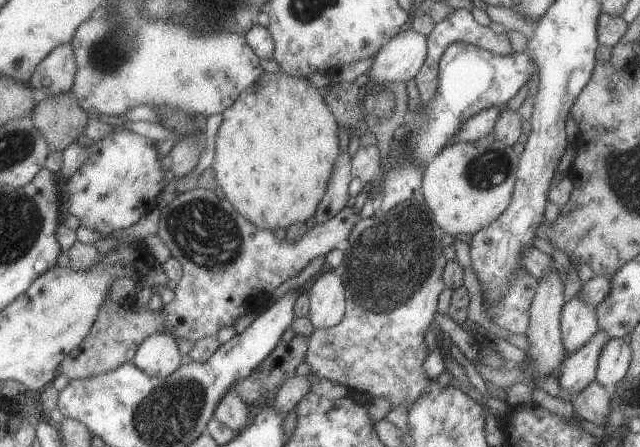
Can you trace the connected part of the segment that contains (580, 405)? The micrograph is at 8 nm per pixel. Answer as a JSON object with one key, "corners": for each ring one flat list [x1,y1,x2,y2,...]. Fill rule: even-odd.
{"corners":[[594,380,586,388,576,393,570,401,578,417,596,426,602,426,609,413,610,400,609,392]]}

